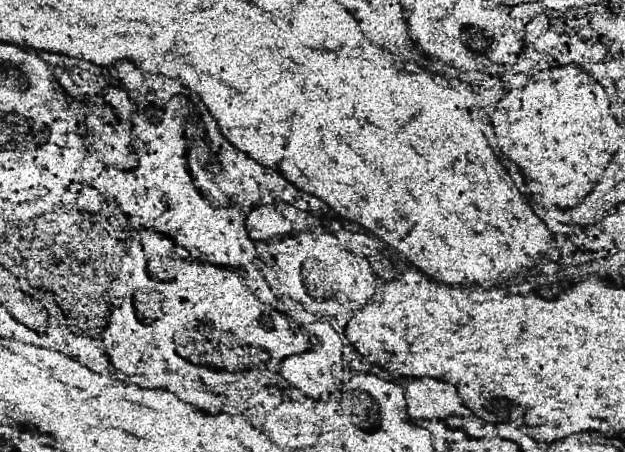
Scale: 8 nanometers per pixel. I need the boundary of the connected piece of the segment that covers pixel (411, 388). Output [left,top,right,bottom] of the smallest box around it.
[406,378,468,420]

